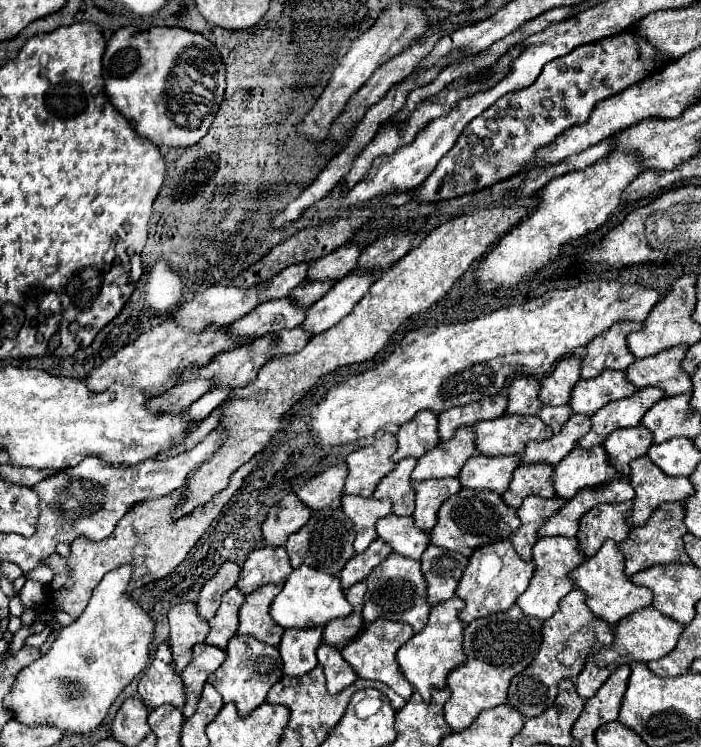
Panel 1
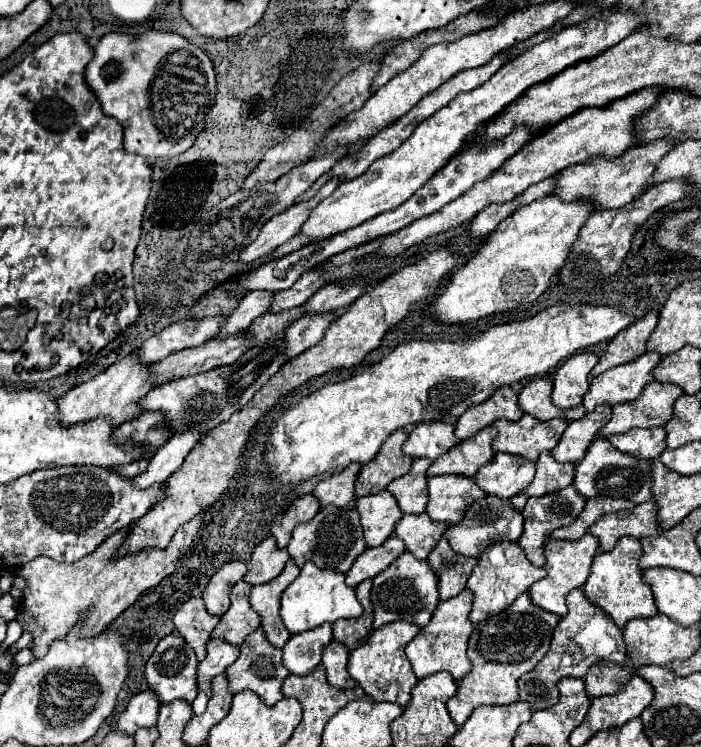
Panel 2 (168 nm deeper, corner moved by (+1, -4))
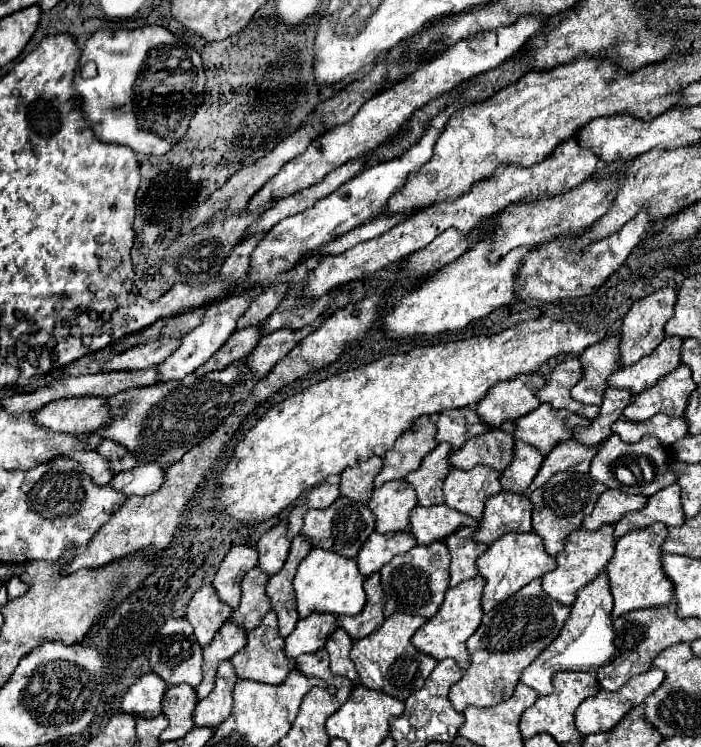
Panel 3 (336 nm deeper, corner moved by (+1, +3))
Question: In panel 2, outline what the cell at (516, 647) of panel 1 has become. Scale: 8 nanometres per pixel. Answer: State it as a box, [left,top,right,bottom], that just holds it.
[447,594,559,726]

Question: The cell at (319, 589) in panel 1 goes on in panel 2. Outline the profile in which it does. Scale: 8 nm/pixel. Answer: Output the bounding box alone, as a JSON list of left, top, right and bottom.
[281,562,363,634]

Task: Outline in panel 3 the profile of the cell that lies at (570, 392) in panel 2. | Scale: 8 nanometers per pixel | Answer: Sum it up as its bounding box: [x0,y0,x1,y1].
[571,337,621,405]

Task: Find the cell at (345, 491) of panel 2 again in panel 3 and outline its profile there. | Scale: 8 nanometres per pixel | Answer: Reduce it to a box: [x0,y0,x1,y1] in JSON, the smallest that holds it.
[341,457,383,505]

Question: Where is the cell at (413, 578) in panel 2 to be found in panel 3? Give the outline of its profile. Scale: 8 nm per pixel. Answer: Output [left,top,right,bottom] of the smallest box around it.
[381,541,451,619]

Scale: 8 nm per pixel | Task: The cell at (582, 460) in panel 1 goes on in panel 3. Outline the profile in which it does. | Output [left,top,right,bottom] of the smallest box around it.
[591,435,677,497]

